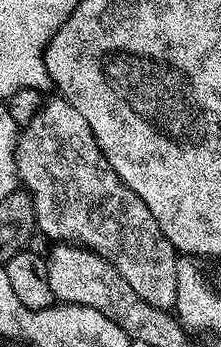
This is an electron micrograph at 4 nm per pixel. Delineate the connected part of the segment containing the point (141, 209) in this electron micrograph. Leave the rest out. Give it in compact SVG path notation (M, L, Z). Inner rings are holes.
M61 97L47 98L41 108L32 117L30 123L21 128L16 145L16 169L19 184L29 195L34 206L34 222L37 230L42 231L50 241L59 243L76 243L95 251L104 261L108 261L148 301L148 305L156 305L160 309L170 311L176 301L176 265L180 255L173 245L164 237L160 225L156 225L156 217L148 213L144 201L136 197L126 185L116 177L116 173L102 156L102 150L92 137L92 129L88 129L88 121L84 121L72 105Z

